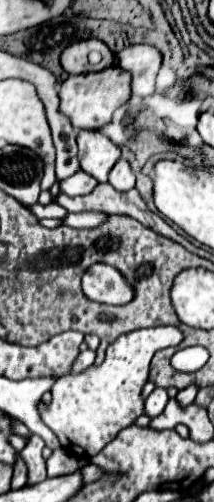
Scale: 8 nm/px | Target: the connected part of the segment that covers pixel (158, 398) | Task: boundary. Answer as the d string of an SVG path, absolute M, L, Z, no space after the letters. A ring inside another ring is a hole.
M156 388L156 390L146 398L146 402L144 402L144 414L146 414L148 418L156 418L158 414L162 414L166 402L168 402L166 390L164 390L164 388Z

